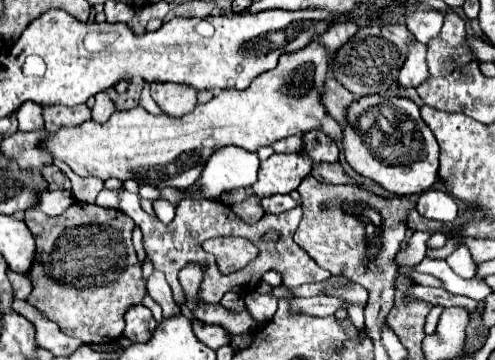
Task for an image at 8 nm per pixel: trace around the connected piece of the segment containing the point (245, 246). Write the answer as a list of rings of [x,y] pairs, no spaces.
[[[219,237],[204,242],[204,248],[206,246],[208,252],[218,258],[222,274],[232,274],[244,268],[258,254],[256,246],[252,246],[248,240],[240,240],[240,237]]]

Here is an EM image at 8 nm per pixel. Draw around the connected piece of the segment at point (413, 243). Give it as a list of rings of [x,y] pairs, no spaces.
[[[414,232],[412,238],[406,242],[406,248],[398,250],[394,256],[394,264],[398,268],[414,268],[416,264],[422,262],[424,254],[426,254],[426,240],[432,234],[424,234],[424,232]]]

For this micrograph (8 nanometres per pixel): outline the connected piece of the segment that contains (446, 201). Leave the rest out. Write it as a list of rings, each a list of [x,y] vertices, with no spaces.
[[[430,188],[424,194],[420,194],[416,210],[420,212],[420,216],[428,220],[440,220],[440,222],[454,222],[458,216],[456,200],[448,196],[444,190],[436,188]]]

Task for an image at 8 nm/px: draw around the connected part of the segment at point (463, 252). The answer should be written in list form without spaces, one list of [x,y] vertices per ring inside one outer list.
[[[460,246],[460,248],[457,248],[454,253],[446,258],[446,262],[458,276],[468,278],[468,280],[474,278],[476,264],[474,264],[474,260],[470,258],[468,248]]]

